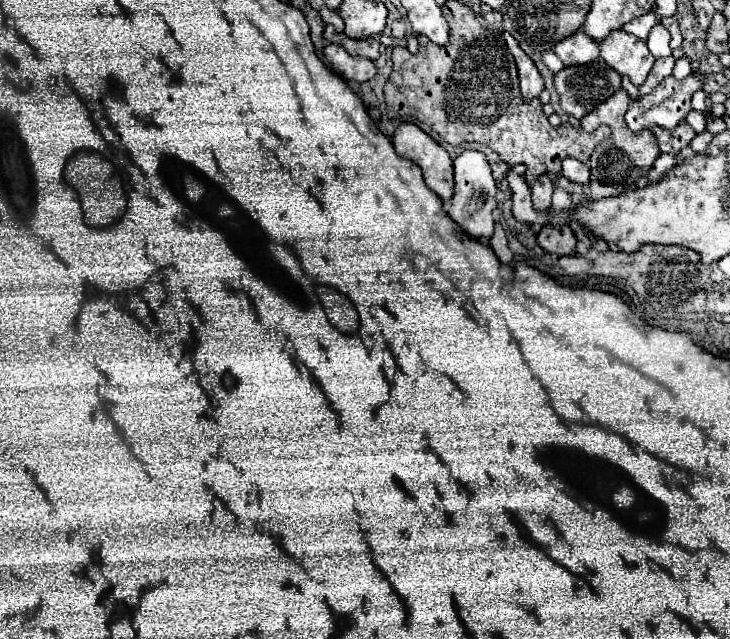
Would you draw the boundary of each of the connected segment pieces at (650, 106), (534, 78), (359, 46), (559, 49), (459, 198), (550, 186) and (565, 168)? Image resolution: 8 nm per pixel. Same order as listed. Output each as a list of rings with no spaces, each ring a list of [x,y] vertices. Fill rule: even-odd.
[[[700,73],[698,75],[688,75],[682,81],[674,79],[672,75],[666,77],[658,87],[652,89],[652,93],[648,93],[644,97],[638,97],[630,103],[630,107],[626,111],[626,125],[632,131],[642,131],[642,129],[652,127],[652,125],[658,125],[658,127],[664,127],[664,129],[674,129],[690,113],[692,93],[702,87],[702,81],[704,81],[704,75],[700,75]]]
[[[504,33],[504,41],[508,45],[508,51],[516,59],[516,67],[518,67],[518,75],[520,75],[520,93],[522,93],[522,99],[530,101],[530,99],[538,97],[540,91],[544,89],[544,81],[542,81],[542,75],[536,69],[534,61],[520,49],[520,45],[516,43],[516,39],[510,33]]]
[[[330,25],[324,29],[324,39],[328,43],[336,43],[336,45],[342,45],[350,55],[354,57],[366,57],[366,59],[372,59],[376,61],[378,59],[378,49],[380,49],[380,41],[378,39],[350,39],[348,35],[344,33],[336,33]]]
[[[576,31],[576,35],[570,35],[568,39],[562,39],[552,49],[564,65],[584,65],[594,59],[598,59],[598,43],[594,43],[586,33]]]
[[[466,149],[454,159],[454,197],[448,215],[474,239],[490,239],[494,233],[494,209],[496,201],[496,181],[484,153],[476,149]],[[476,205],[476,207],[472,207]]]
[[[540,175],[536,183],[532,185],[532,201],[536,211],[548,211],[552,203],[552,193],[554,193],[554,183],[550,181],[548,175]]]
[[[564,159],[562,161],[562,175],[576,183],[588,183],[590,181],[590,167],[576,159]]]

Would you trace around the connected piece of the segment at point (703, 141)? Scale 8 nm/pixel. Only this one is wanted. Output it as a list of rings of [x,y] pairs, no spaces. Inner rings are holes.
[[[704,131],[704,133],[698,133],[694,139],[692,139],[692,149],[696,151],[696,153],[706,153],[706,147],[708,147],[708,143],[712,141],[712,133],[708,133],[708,131]]]

